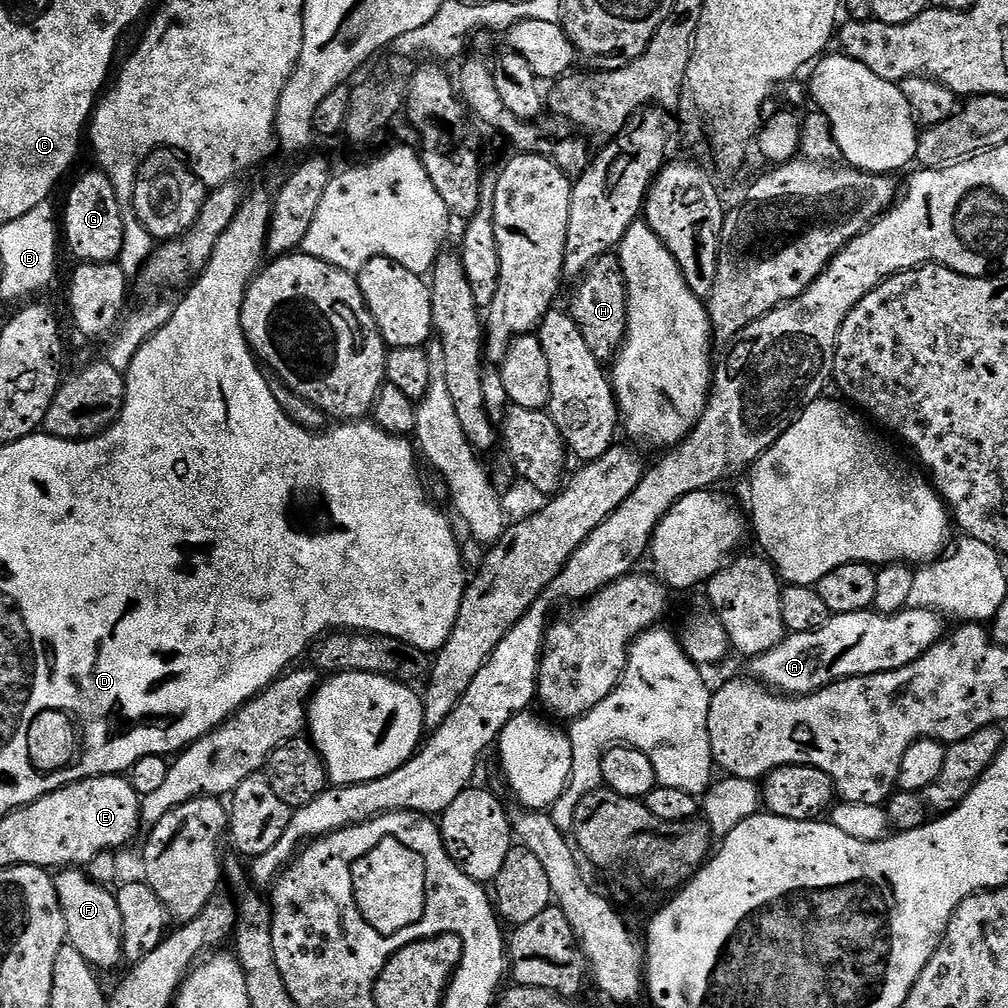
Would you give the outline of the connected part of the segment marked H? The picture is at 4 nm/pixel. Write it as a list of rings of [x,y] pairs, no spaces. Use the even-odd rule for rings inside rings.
[[[619,255],[599,256],[577,284],[580,285],[572,296],[570,314],[578,330],[582,330],[582,338],[586,338],[590,354],[594,354],[598,361],[611,361],[623,344],[628,329],[628,291],[624,285],[624,271]]]

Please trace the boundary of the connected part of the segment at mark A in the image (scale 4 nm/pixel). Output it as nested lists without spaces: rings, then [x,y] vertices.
[[[906,607],[896,615],[884,615],[875,610],[855,612],[854,614],[833,615],[822,626],[813,632],[785,635],[784,640],[774,650],[766,650],[766,654],[751,657],[751,679],[765,688],[772,689],[786,696],[809,696],[812,692],[822,690],[839,680],[849,680],[870,674],[893,672],[926,654],[938,641],[945,639],[945,617],[938,612],[930,612],[925,608]]]

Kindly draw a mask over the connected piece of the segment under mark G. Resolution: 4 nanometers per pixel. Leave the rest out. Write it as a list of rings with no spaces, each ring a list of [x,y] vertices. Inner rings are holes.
[[[99,170],[88,172],[68,192],[68,201],[62,208],[62,240],[77,257],[86,264],[111,264],[119,261],[124,236],[124,211],[118,202],[118,194],[108,175]]]

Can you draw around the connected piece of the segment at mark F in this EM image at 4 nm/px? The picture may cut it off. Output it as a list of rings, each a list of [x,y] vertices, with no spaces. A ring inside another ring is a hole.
[[[64,870],[55,877],[56,881],[56,893],[58,894],[58,902],[62,906],[62,914],[66,918],[66,930],[68,931],[67,943],[74,946],[74,950],[78,950],[78,954],[82,954],[82,958],[86,958],[86,962],[91,964],[93,968],[97,970],[103,970],[103,968],[116,968],[119,964],[122,964],[124,960],[124,919],[122,918],[122,910],[118,906],[115,895],[109,891],[105,885],[96,884],[88,876],[87,871],[84,870]]]

